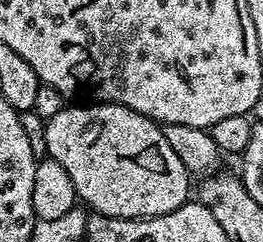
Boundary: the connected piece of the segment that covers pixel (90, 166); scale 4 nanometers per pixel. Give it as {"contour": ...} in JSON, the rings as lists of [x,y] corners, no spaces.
{"contour":[[[85,104],[89,105],[77,105],[74,109],[64,107],[54,118],[45,122],[45,152],[60,163],[63,171],[67,171],[82,206],[103,217],[140,219],[167,215],[190,200],[190,173],[171,149],[171,144],[167,143],[164,128],[158,122],[122,105]]]}

